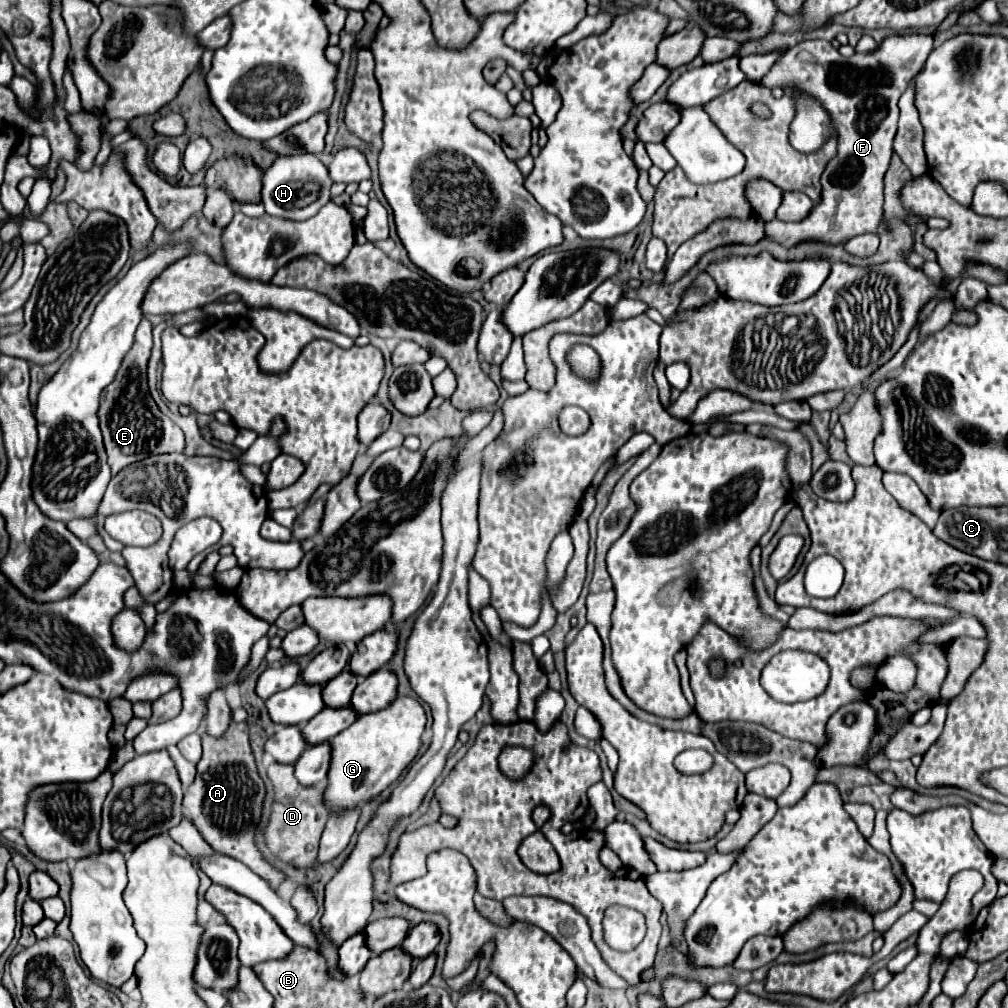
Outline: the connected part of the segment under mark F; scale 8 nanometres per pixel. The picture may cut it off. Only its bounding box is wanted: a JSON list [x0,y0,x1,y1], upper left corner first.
[762,34,932,248]

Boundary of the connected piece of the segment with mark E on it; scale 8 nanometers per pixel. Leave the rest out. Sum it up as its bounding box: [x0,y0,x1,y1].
[98,320,186,474]

